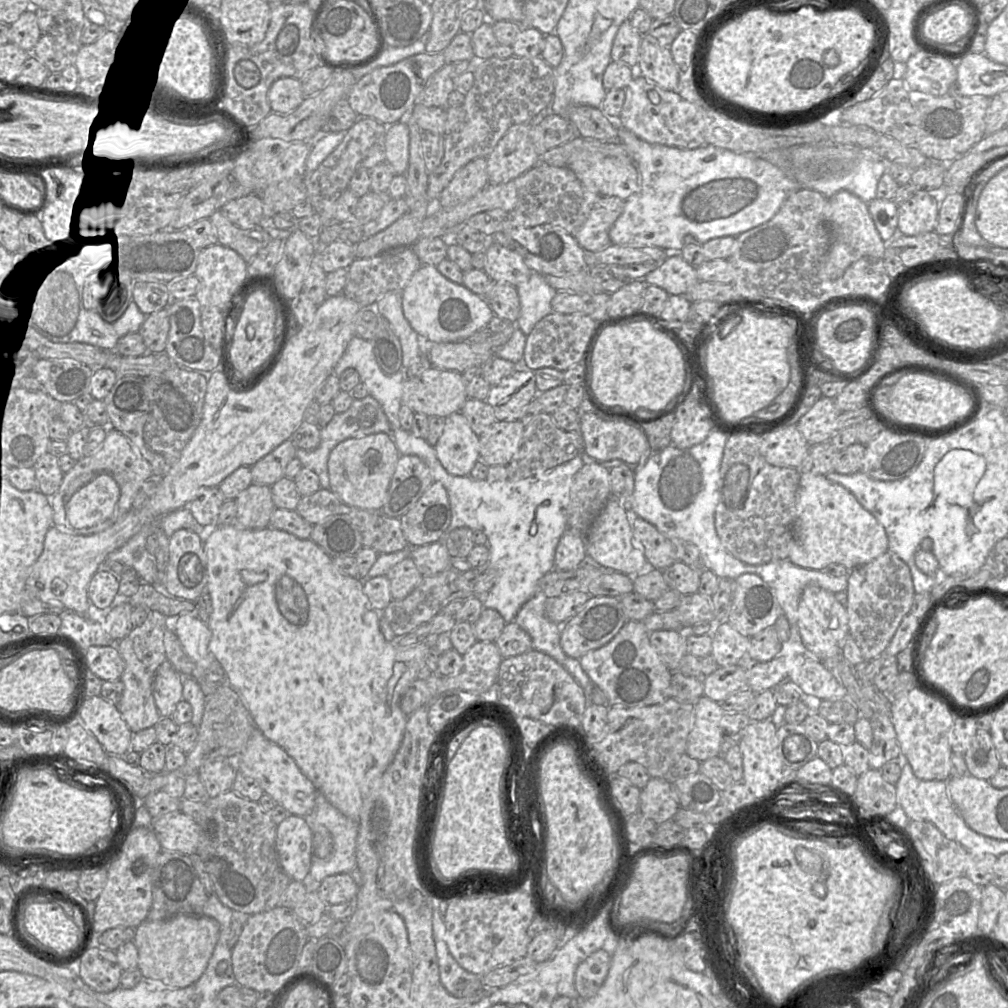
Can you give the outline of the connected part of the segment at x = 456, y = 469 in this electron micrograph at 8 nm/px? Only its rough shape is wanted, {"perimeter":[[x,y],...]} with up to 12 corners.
{"perimeter":[[460,411],[445,418],[434,448],[447,472],[469,475],[479,435]]}

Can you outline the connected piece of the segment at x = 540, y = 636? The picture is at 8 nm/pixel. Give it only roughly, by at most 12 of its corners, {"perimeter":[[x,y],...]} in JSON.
{"perimeter":[[538,591],[513,622],[531,636],[532,650],[552,657],[584,690],[595,684],[579,659],[563,651],[562,624],[546,616]]}

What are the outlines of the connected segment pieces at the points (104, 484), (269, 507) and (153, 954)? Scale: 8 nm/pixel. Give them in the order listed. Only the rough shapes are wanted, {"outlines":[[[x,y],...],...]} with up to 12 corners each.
{"outlines":[[[100,473],[66,505],[73,529],[116,517],[120,487]],[[252,483],[234,502],[237,525],[269,527],[269,486]],[[204,915],[135,928],[138,970],[175,988],[204,973],[220,933]]]}

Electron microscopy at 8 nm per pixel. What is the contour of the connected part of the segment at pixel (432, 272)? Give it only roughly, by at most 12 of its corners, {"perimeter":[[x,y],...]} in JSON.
{"perimeter":[[422,265],[401,290],[424,345],[460,342],[494,317],[463,284]]}

